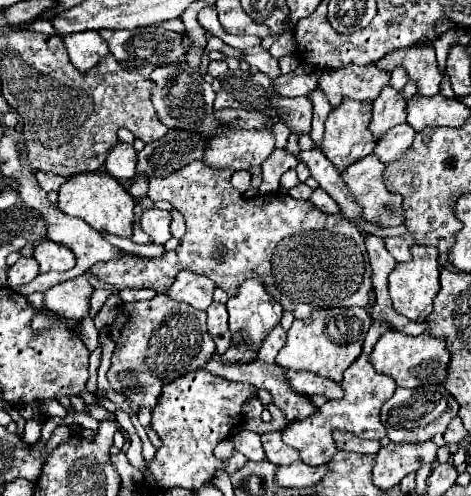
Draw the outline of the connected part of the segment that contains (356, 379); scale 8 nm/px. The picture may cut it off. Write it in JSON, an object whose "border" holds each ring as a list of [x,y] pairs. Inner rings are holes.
{"border":[[[376,322],[368,334],[366,334],[366,342],[364,342],[364,350],[358,356],[358,360],[344,372],[344,380],[340,382],[344,396],[340,400],[328,400],[322,408],[316,410],[314,416],[304,418],[304,420],[296,420],[290,422],[284,428],[284,442],[292,448],[296,448],[300,452],[300,460],[308,466],[320,466],[322,458],[330,460],[334,456],[334,448],[326,450],[326,444],[334,446],[332,440],[332,432],[334,430],[346,430],[356,434],[358,438],[366,438],[366,440],[382,440],[386,436],[386,428],[380,422],[380,408],[382,404],[392,398],[394,390],[396,390],[396,382],[392,378],[386,378],[384,374],[378,374],[372,366],[370,366],[370,350],[372,344],[378,342],[378,338],[388,330],[386,324]],[[324,450],[324,452],[322,452]]]}

